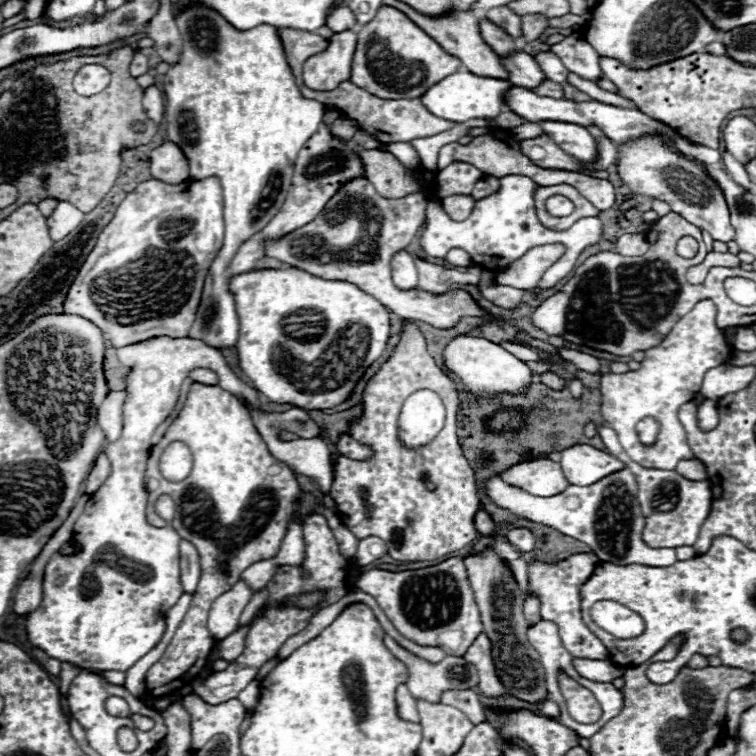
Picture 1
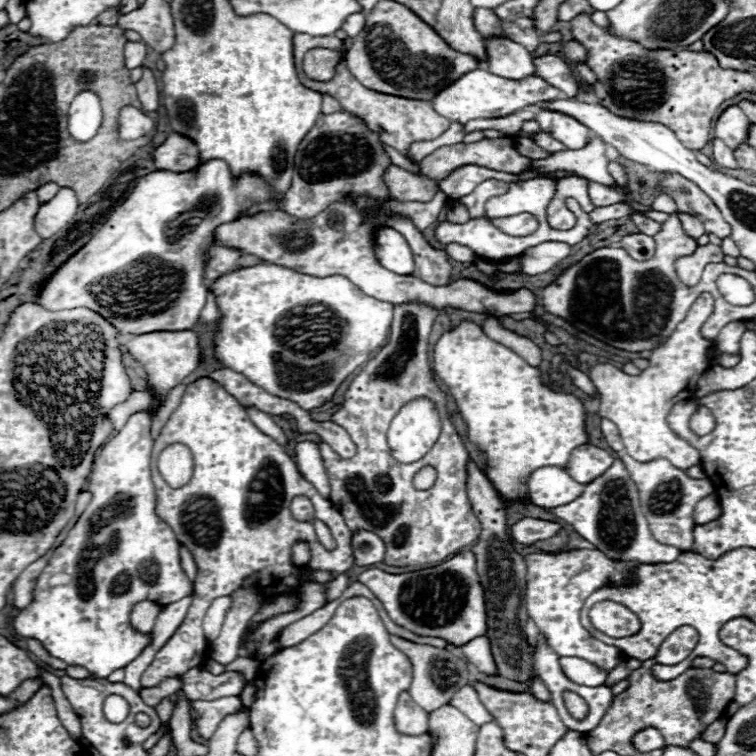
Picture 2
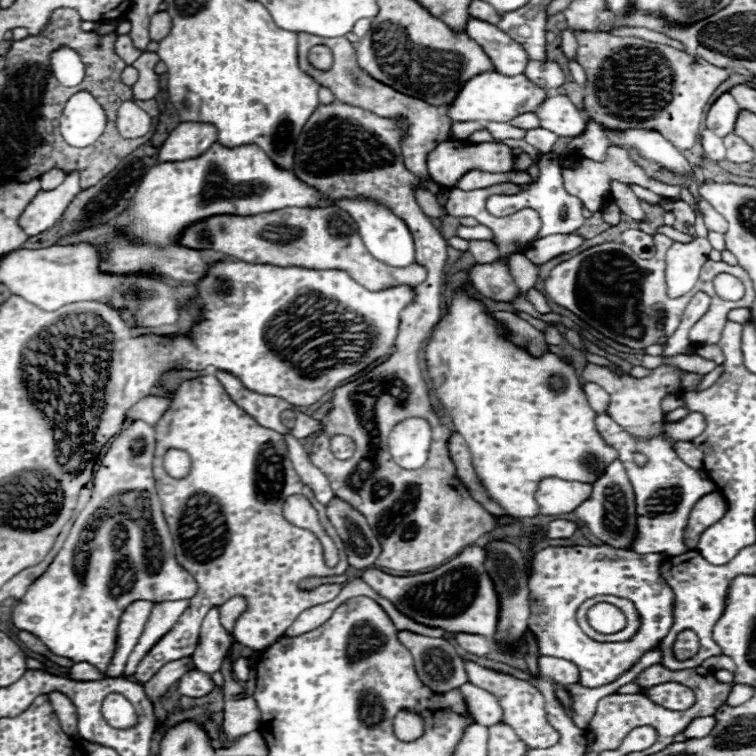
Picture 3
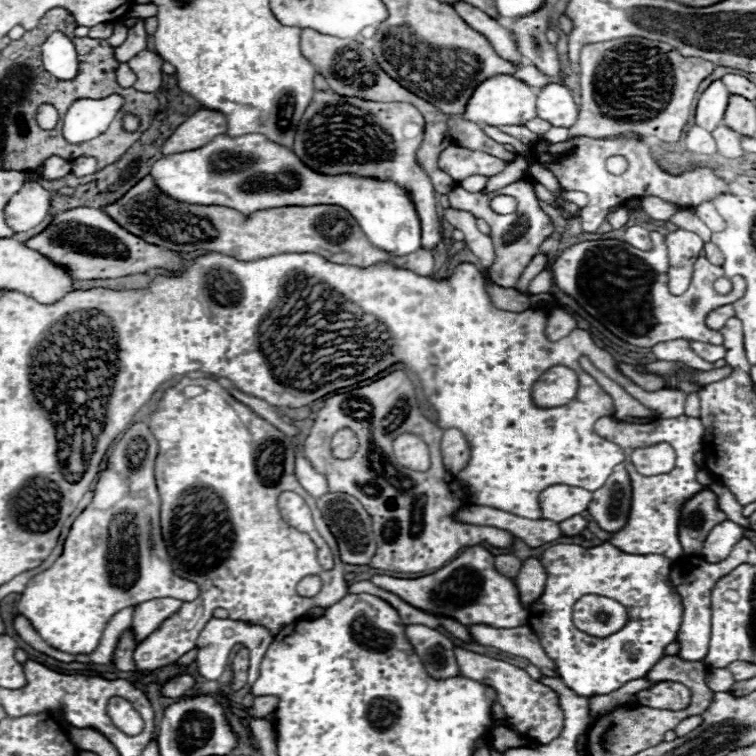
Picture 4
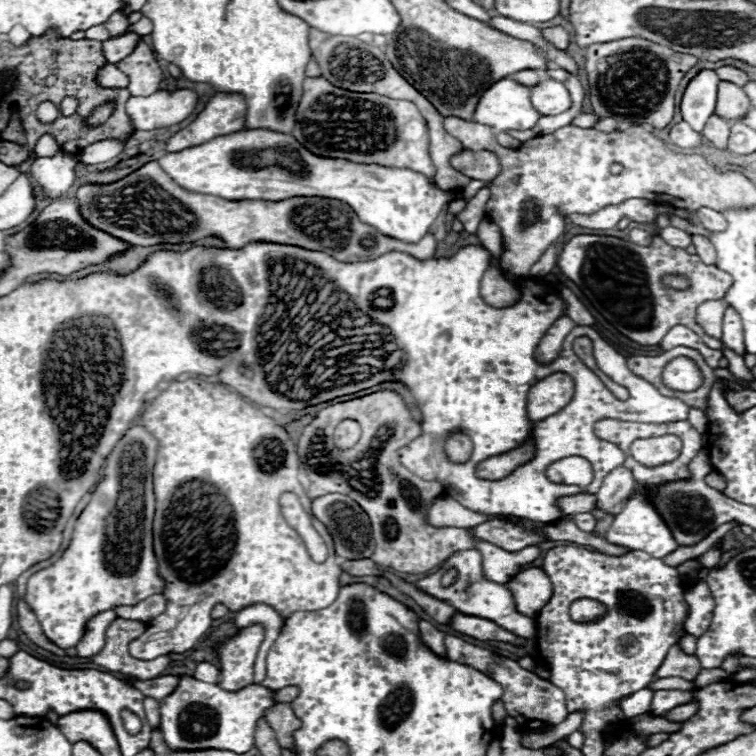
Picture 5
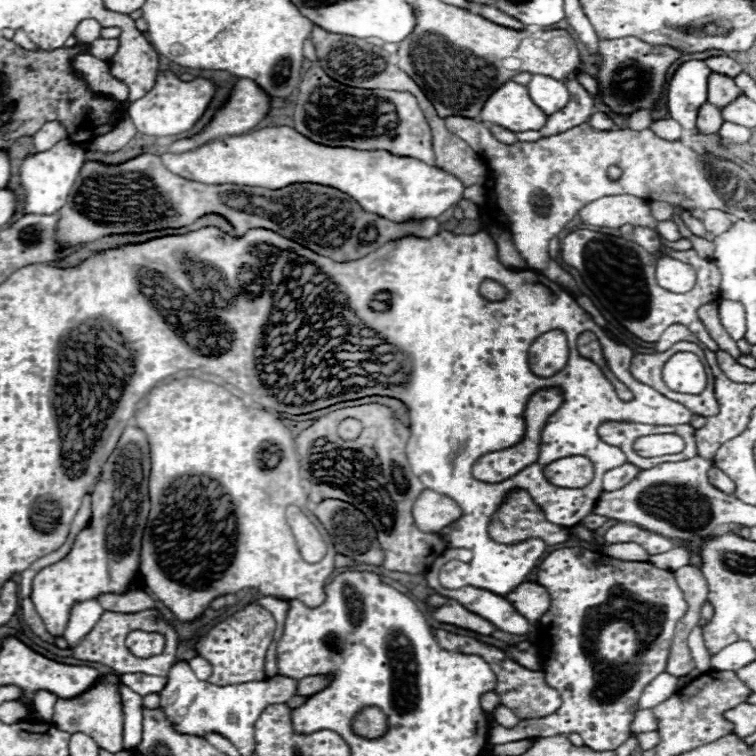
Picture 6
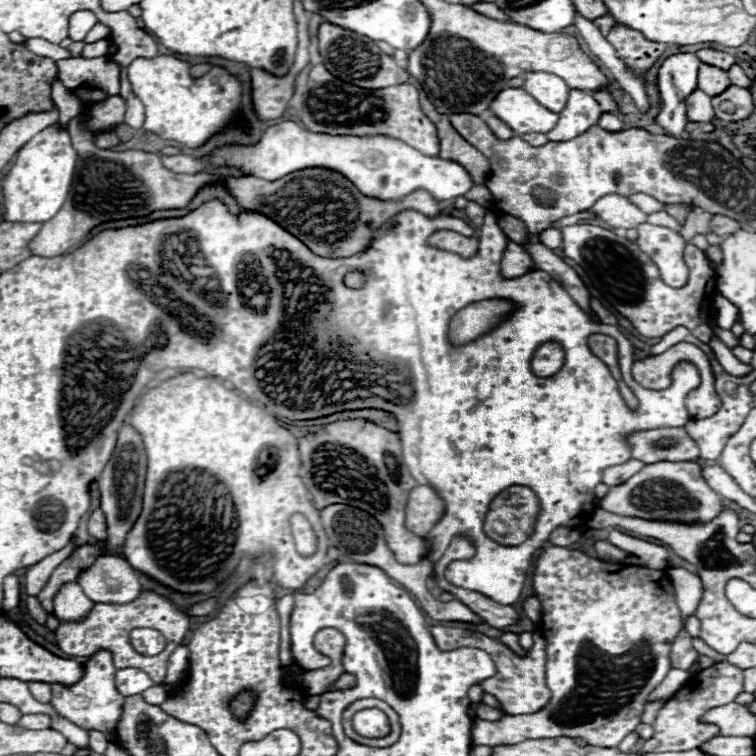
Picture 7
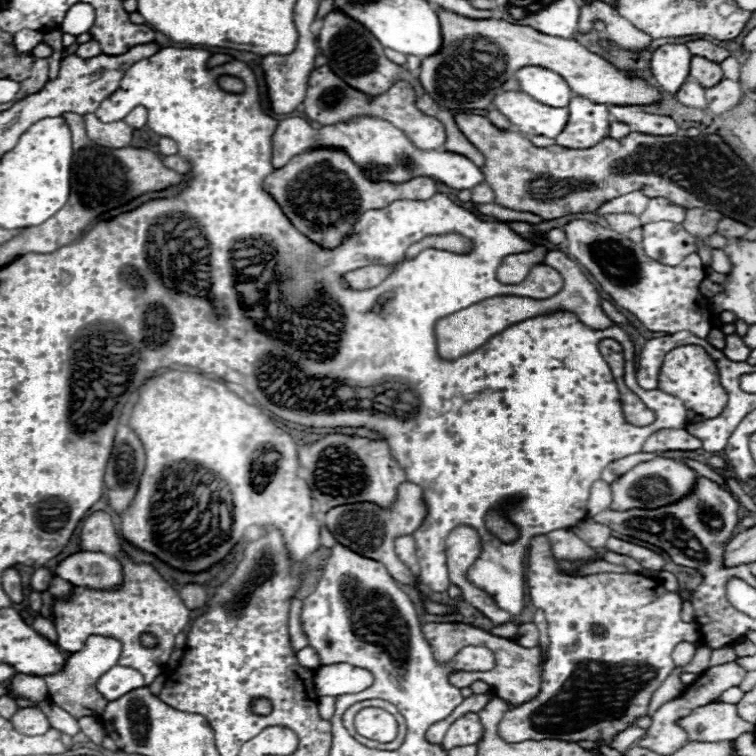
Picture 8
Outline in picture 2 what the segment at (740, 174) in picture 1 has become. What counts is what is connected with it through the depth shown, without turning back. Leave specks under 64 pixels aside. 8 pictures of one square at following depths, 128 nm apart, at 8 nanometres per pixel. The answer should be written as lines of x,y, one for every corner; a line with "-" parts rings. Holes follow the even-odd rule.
712,138
710,142
712,142
712,160
724,168
736,168
736,160
734,160
732,150
718,138

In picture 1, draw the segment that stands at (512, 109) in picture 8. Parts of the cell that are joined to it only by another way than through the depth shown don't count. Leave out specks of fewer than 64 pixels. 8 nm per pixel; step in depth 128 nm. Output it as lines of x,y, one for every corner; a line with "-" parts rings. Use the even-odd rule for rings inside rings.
466,68
458,70
452,76
446,76
442,82
434,84
424,96
420,96
422,104
438,118
452,122
466,122
472,118
496,118
504,110
504,94
514,88
508,80
492,80
484,76
476,76
-
544,80
544,84
540,84
540,88
534,88
532,92
536,92
538,96
550,96
550,98
562,98
564,90
560,84
554,84
550,80

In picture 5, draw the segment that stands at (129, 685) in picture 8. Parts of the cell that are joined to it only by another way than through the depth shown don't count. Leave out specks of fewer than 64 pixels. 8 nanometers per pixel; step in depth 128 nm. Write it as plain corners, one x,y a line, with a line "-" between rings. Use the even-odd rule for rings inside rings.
160,676
156,680
132,680
132,682
134,688
138,688
144,696
162,700
174,692
174,688
178,686
178,676

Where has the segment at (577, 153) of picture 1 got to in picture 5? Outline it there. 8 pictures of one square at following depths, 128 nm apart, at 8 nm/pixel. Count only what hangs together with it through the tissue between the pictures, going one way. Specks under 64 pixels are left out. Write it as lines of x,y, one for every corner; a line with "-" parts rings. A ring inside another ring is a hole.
552,78
532,86
532,96
530,96
534,108
542,116
552,116
566,112
570,108
570,94
562,82
556,82

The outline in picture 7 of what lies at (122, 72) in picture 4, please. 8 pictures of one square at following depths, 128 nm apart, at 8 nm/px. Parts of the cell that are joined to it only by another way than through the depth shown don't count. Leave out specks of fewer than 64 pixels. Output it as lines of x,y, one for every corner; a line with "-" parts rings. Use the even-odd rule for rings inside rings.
30,38
30,40
26,40
24,46
30,52
34,52
38,56
44,56
44,58
52,58
52,60
64,60
64,58
72,56
66,48
62,48
58,44
50,44
48,40
42,40
42,38

